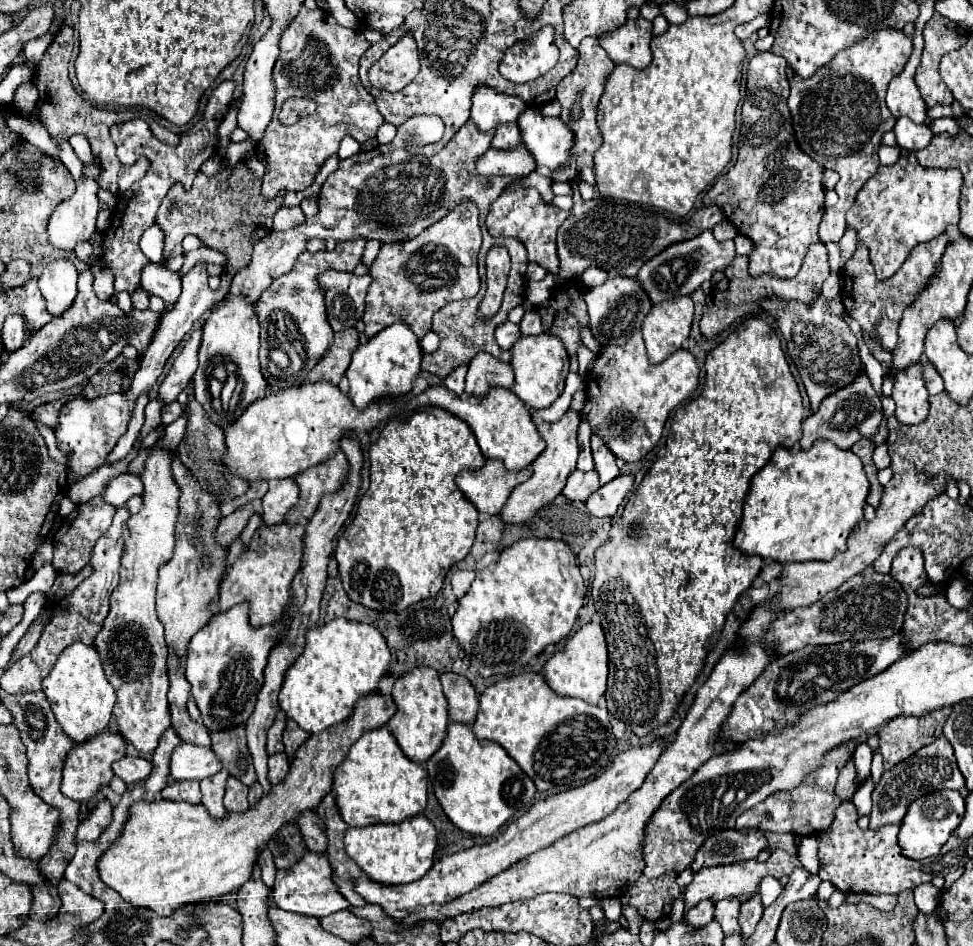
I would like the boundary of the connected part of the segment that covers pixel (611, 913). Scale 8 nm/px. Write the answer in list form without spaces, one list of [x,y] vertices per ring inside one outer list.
[[[613,897],[601,899],[599,907],[605,911],[605,917],[609,921],[619,921],[619,917],[621,917],[621,901],[619,899],[613,899]]]

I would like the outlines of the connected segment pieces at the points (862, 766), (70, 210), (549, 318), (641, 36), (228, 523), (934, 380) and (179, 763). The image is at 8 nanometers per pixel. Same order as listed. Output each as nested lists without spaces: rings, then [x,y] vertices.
[[[865,741],[855,749],[855,765],[857,765],[857,775],[859,775],[861,783],[871,771],[871,755],[873,755],[871,747]]]
[[[83,167],[85,179],[77,183],[71,199],[61,203],[49,219],[49,241],[55,249],[71,253],[79,241],[91,239],[95,233],[95,217],[99,213],[97,175],[99,167]]]
[[[577,279],[563,281],[555,287],[549,305],[537,307],[545,333],[555,333],[563,339],[571,357],[577,357],[581,343],[581,329],[589,327],[585,309],[585,287]]]
[[[645,19],[625,21],[625,25],[599,37],[599,45],[609,53],[613,63],[627,63],[637,69],[645,69],[651,63],[651,43],[653,23]]]
[[[247,503],[241,509],[237,509],[235,513],[223,517],[215,529],[215,543],[221,547],[231,545],[231,541],[243,531],[243,527],[247,525],[251,515],[253,515],[253,507],[251,507],[251,503]]]
[[[923,359],[923,363],[925,363],[925,375],[923,377],[925,377],[925,383],[927,383],[927,391],[931,395],[941,393],[943,387],[945,387],[945,383],[941,381],[941,375],[937,373],[937,369],[933,369],[933,365],[927,363],[927,359]]]
[[[181,743],[171,755],[171,777],[177,781],[185,779],[205,779],[213,773],[219,773],[221,761],[213,749],[205,749],[201,745],[185,745]]]

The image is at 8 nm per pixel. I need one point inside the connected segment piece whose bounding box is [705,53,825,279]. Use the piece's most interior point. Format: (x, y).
(773, 194)

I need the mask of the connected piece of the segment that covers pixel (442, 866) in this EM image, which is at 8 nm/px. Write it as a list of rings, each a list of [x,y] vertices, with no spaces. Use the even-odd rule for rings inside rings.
[[[657,741],[649,747],[633,747],[633,749],[619,753],[613,759],[613,763],[609,765],[609,769],[605,769],[593,781],[537,801],[531,807],[531,811],[527,811],[523,817],[515,819],[507,827],[507,831],[503,831],[499,835],[499,839],[485,843],[485,845],[475,845],[475,847],[459,851],[455,855],[441,857],[431,867],[431,871],[419,881],[413,881],[407,885],[381,885],[377,881],[357,879],[355,891],[367,903],[375,903],[375,905],[383,907],[385,913],[397,921],[403,921],[403,917],[409,917],[409,913],[413,909],[417,909],[419,905],[445,905],[445,903],[453,901],[455,897],[461,897],[461,895],[477,889],[487,879],[509,869],[511,865],[529,857],[531,853],[539,851],[541,847],[549,847],[549,843],[555,843],[563,835],[567,835],[579,827],[585,827],[589,823],[601,821],[603,817],[613,813],[619,803],[623,803],[635,789],[641,787],[641,783],[645,781],[647,773],[653,769],[661,751],[663,751],[661,741]]]

